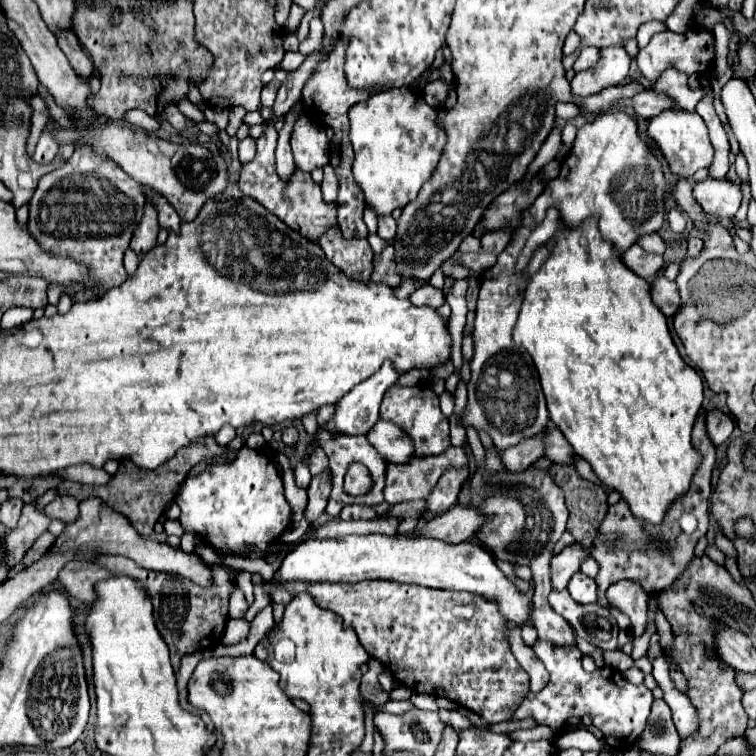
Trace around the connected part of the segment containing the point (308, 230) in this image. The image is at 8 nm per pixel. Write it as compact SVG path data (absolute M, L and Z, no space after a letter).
M269 124L265 128L265 134L261 138L257 138L257 156L251 162L243 164L243 168L241 168L239 188L245 196L255 198L269 212L273 212L277 218L281 218L289 228L297 230L301 236L305 236L311 242L319 242L323 232L339 226L337 206L333 202L323 200L321 188L317 182L313 182L311 174L303 174L301 170L295 170L287 182L279 178L275 158L277 140L278 132Z

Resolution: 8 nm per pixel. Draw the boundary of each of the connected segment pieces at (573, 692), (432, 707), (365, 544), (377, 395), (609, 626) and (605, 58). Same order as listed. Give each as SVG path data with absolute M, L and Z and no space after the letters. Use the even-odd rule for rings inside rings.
M537 640L533 650L541 658L545 668L549 668L551 680L541 692L527 694L527 698L521 702L513 716L515 720L531 716L537 720L537 724L547 724L553 728L555 734L561 734L563 732L561 728L565 726L565 708L573 708L573 716L591 714L593 726L603 732L613 750L633 746L641 738L653 702L653 694L647 686L643 684L635 686L627 682L621 672L609 666L597 668L595 672L587 674L581 663L583 654L577 648L575 650L553 648L549 642Z
M413 694L410 700L418 709L436 712L439 710L436 698L436 696L431 696L431 694Z
M367 534L367 536L345 536L345 538L325 538L307 540L295 546L275 570L273 578L277 582L361 582L361 580L395 580L413 582L443 590L467 590L481 594L493 602L499 602L501 614L523 626L529 616L529 602L533 590L521 594L515 584L505 578L497 568L491 554L477 544L459 542L451 546L449 542L439 542L437 538L427 538L421 534Z
M385 362L371 378L355 386L339 400L337 412L327 422L327 428L343 434L367 434L369 428L379 420L379 406L385 390L391 388L399 376L401 374L395 370L395 366Z
M567 590L551 592L549 594L551 608L561 614L577 632L579 638L603 648L603 650L615 650L617 648L617 624L611 618L609 610L599 604L587 604L579 606Z
M603 48L601 60L585 72L577 72L571 80L571 90L575 96L585 98L597 94L607 86L619 86L629 74L631 56L623 48Z

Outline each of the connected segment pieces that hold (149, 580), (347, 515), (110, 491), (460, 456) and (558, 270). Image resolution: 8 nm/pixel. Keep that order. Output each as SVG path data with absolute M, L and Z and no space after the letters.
M97 556L95 564L111 570L113 574L135 574L153 596L153 612L155 624L161 638L167 642L171 650L171 664L173 668L179 666L179 656L187 652L201 652L211 646L217 646L223 638L225 624L227 624L227 608L229 608L229 594L231 594L231 580L223 566L211 566L211 586L199 586L189 578L153 572L141 566L135 566L129 558L123 556Z
M353 504L353 506L345 506L339 514L341 520L373 520L377 518L377 512L371 508L371 506L359 506L359 504Z
M199 438L199 442L191 442L191 446L185 446L183 450L177 450L175 458L159 466L157 470L143 470L137 468L129 458L119 462L119 474L121 474L121 484L107 484L107 486L71 486L71 496L77 500L85 500L89 496L99 496L107 506L123 514L141 536L149 536L153 532L155 522L159 516L165 512L165 508L175 500L183 480L187 478L187 472L191 466L205 458L213 458L221 454L223 448L215 442L215 438Z
M451 446L443 454L431 458L413 456L405 464L389 462L383 496L389 504L425 498L429 490L435 486L437 478L447 468L465 468L465 466L469 466L469 458L463 446L461 448Z
M549 210L545 220L531 232L517 270L525 268L531 252L545 244L547 238L553 238L555 232L559 238L555 248L527 284L513 340L521 340L523 348L533 356L547 398L549 418L563 432L575 454L591 464L603 486L619 492L635 518L659 524L671 502L687 494L691 476L701 466L703 454L693 446L691 432L703 404L703 380L679 356L665 314L651 300L649 282L621 262L613 246L601 238L595 218L579 228L565 230L557 210Z

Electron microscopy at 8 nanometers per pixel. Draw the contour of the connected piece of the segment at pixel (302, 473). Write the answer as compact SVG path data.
M307 462L297 464L295 466L295 482L297 482L297 486L307 488L309 486L309 480L311 480L311 474L309 474L309 468L307 468Z

